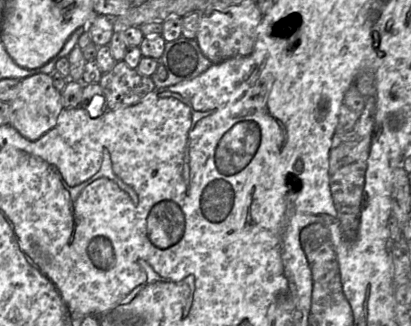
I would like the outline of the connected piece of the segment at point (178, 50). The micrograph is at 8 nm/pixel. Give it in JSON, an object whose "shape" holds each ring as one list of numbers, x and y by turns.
{"shape":[[184,37,166,42,163,55,158,62,165,67,167,78,154,82,155,89,194,79,213,64,203,55,195,39]]}

